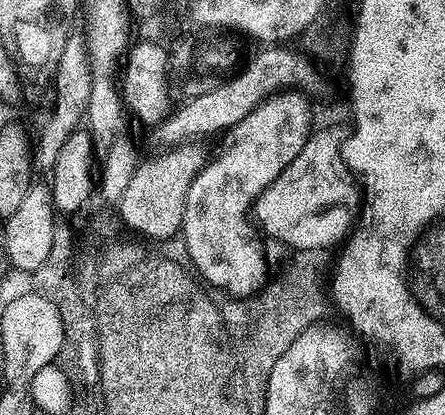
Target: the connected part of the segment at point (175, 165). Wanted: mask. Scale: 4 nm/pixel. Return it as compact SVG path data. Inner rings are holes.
M186 143L162 152L165 153L162 157L155 157L151 161L142 160L138 164L135 175L131 175L131 183L127 183L127 191L123 191L123 199L119 202L119 221L126 230L134 234L160 230L175 234L179 230L177 223L185 211L187 191L207 160L207 153L199 146L197 143Z

